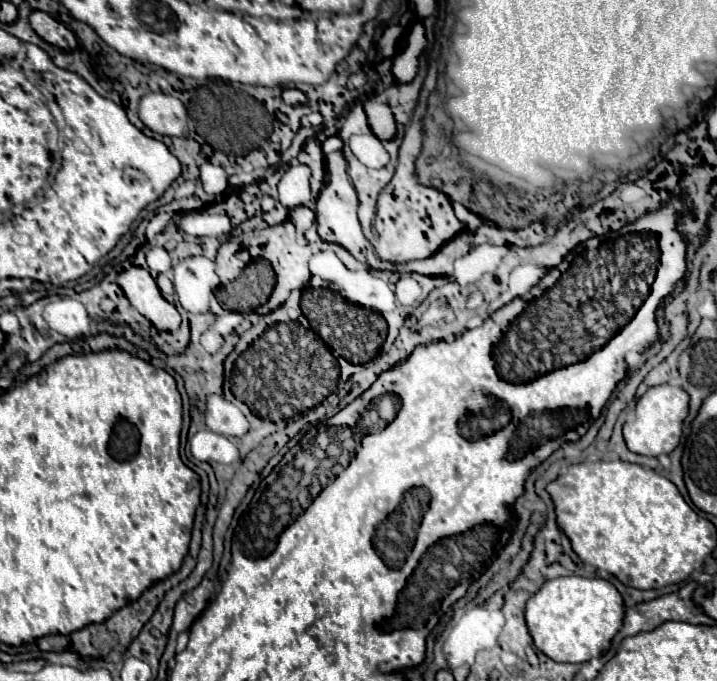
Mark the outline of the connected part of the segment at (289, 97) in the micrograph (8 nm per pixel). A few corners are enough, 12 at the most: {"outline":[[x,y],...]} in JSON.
{"outline":[[285,88],[283,102],[303,106],[305,94],[297,88]]}

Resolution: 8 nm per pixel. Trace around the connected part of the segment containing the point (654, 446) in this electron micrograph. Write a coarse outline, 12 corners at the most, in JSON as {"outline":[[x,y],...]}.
{"outline":[[649,388],[623,426],[627,448],[643,456],[679,446],[689,394]]}

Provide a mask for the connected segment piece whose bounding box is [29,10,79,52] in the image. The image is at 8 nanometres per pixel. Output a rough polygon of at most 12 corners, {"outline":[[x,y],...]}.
{"outline":[[41,10],[31,12],[33,30],[51,46],[73,52],[75,34]]}

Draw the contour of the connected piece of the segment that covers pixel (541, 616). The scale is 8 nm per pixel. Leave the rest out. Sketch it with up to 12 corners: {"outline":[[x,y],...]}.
{"outline":[[603,578],[545,582],[525,608],[555,662],[605,654],[623,598]]}

